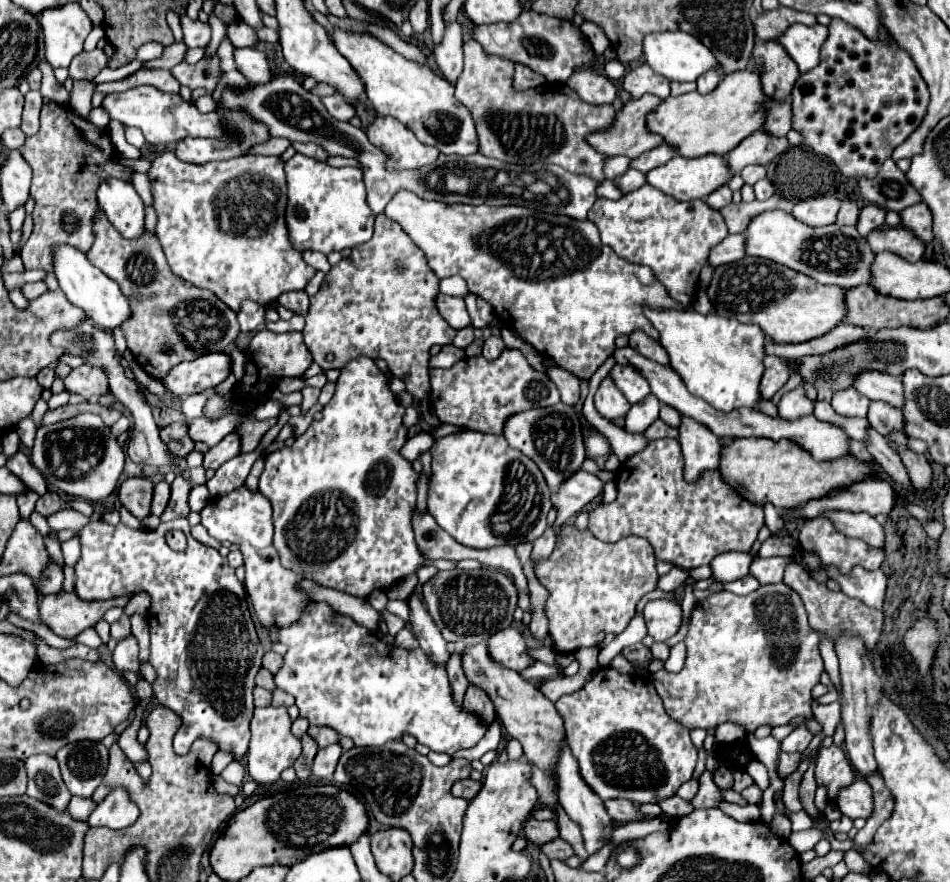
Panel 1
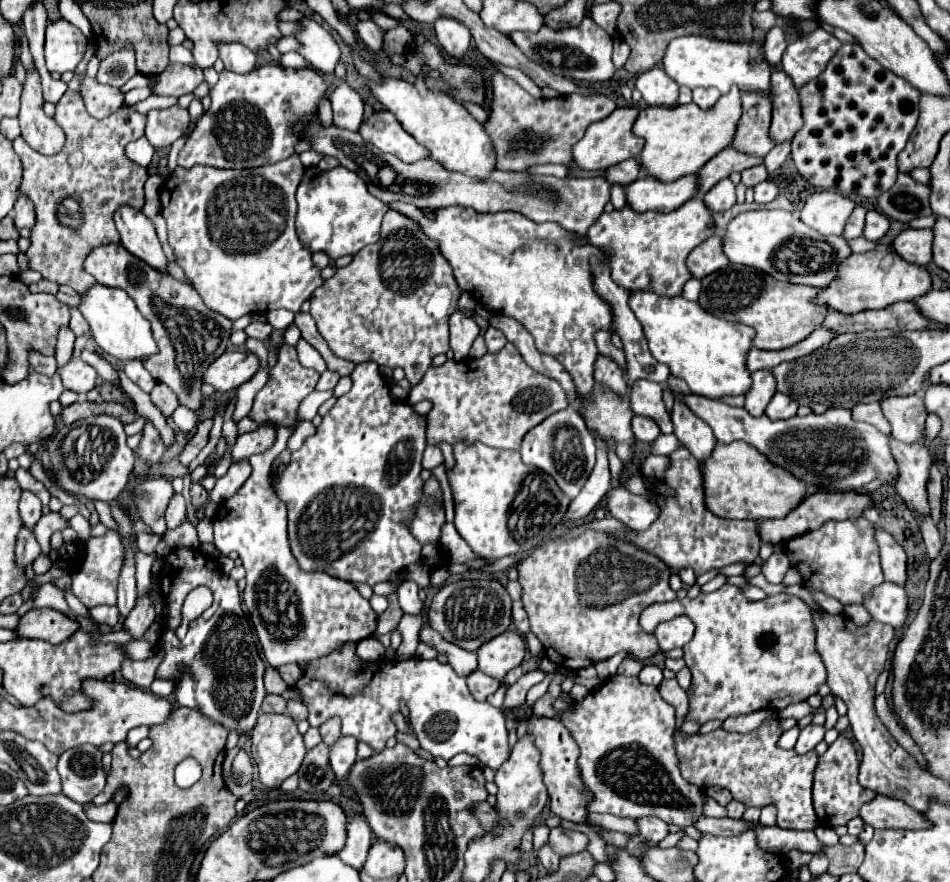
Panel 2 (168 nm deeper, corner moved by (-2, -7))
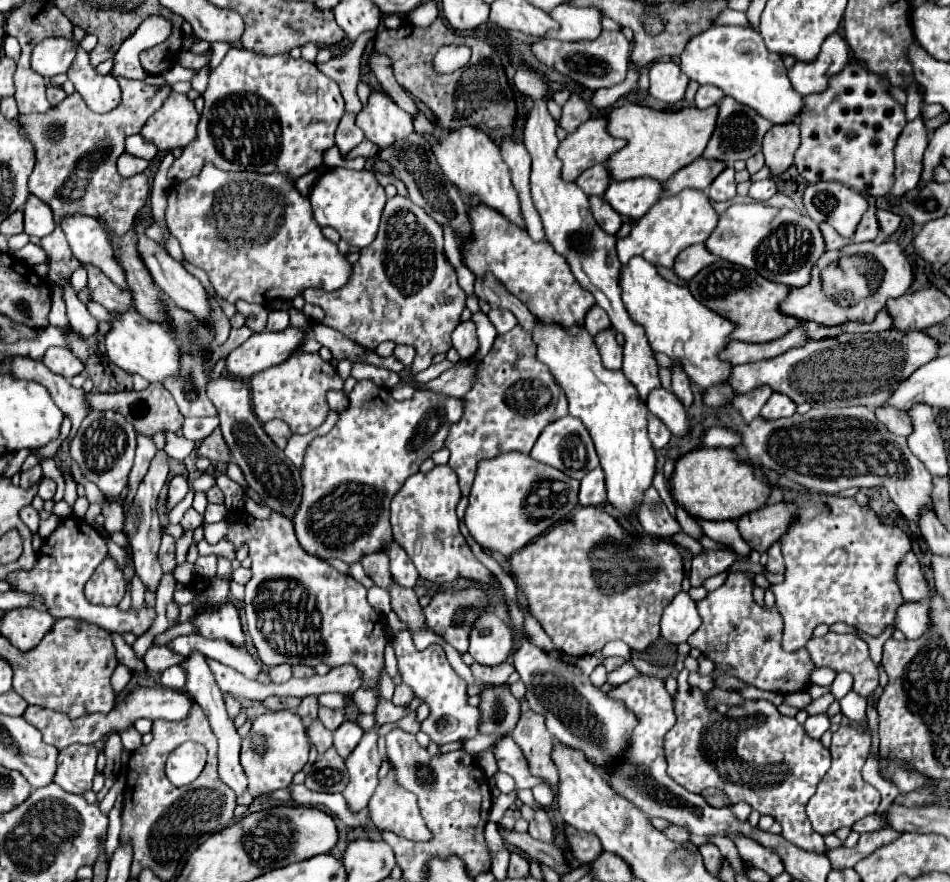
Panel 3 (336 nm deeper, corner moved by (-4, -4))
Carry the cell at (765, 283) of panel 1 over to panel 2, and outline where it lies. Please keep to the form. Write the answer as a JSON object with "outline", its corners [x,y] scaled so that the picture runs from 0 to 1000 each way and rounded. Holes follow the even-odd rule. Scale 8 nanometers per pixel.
{"outline":[[[766,300],[739,316],[739,332],[735,337],[735,344],[754,359],[789,368],[796,375],[796,382],[792,384],[794,393],[817,398],[842,389],[859,371],[863,371],[872,350],[853,341],[861,334],[861,330],[863,328],[851,323],[817,319],[794,303]]]}

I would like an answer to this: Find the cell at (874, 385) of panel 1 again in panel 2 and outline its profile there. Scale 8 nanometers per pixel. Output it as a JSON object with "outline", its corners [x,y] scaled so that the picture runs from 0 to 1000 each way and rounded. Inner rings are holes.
{"outline":[[[968,448],[956,450],[933,450],[928,455],[928,466],[939,482],[939,495],[949,502],[973,500],[973,480],[977,466],[973,464],[973,452]]]}

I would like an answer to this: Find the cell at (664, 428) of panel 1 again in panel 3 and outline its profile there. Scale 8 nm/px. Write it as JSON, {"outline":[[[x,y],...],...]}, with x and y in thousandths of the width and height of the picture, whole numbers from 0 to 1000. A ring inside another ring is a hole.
{"outline":[[[699,440],[686,442],[680,451],[680,460],[682,460],[682,467],[695,474],[709,494],[720,494],[724,490],[724,483],[726,483],[724,467],[714,456],[714,451],[709,451],[705,442],[699,442]]]}

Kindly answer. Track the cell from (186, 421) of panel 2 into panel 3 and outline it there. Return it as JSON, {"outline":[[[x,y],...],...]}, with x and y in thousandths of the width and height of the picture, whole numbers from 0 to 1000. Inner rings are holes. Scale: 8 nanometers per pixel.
{"outline":[[[217,472],[217,474],[194,474],[192,481],[192,492],[202,499],[202,501],[211,501],[213,497],[217,497],[225,485],[229,483],[229,472]]]}

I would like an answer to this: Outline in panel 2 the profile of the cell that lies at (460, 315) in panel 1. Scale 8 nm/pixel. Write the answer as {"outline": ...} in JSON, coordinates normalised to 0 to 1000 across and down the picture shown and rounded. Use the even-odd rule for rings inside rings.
{"outline":[[[480,353],[474,359],[474,393],[478,398],[478,409],[488,409],[497,393],[497,387],[505,380],[505,371],[497,359],[488,359]]]}

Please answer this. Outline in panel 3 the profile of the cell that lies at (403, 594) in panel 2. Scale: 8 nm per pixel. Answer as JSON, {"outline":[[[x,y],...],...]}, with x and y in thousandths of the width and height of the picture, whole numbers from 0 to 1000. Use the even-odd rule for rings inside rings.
{"outline":[[[411,617],[406,621],[406,628],[411,630],[411,646],[415,651],[415,660],[423,667],[438,667],[442,653],[427,626],[419,617]]]}

